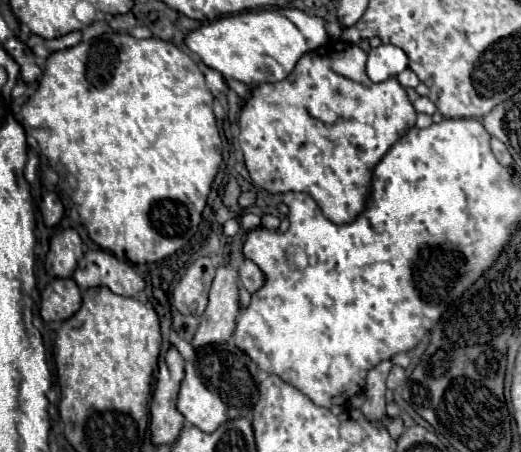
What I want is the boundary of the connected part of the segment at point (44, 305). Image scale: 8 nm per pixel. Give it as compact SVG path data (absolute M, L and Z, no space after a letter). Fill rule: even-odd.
M72 278L52 280L42 292L40 314L44 322L62 322L72 314L76 314L80 304L82 304L82 294Z

